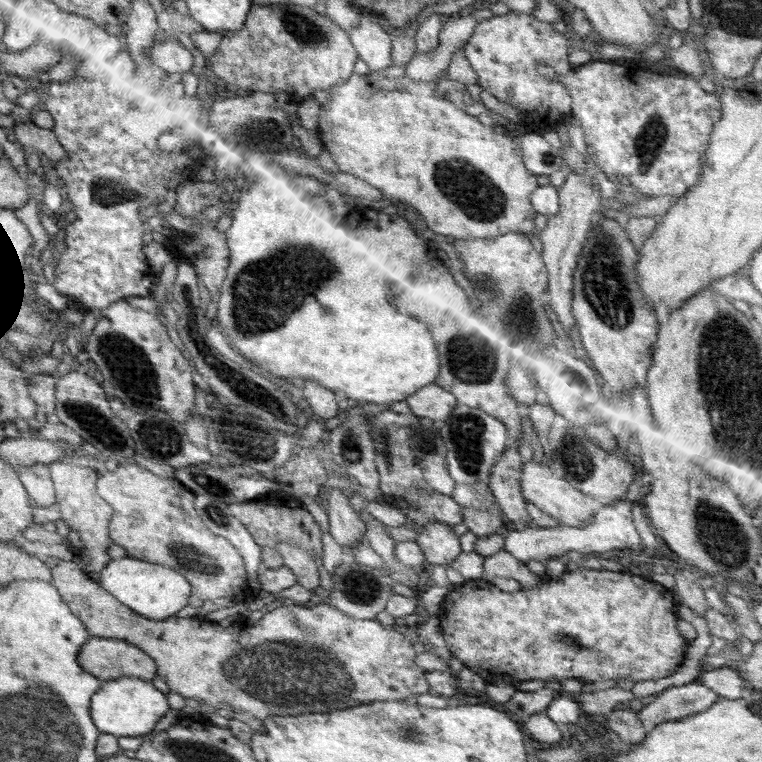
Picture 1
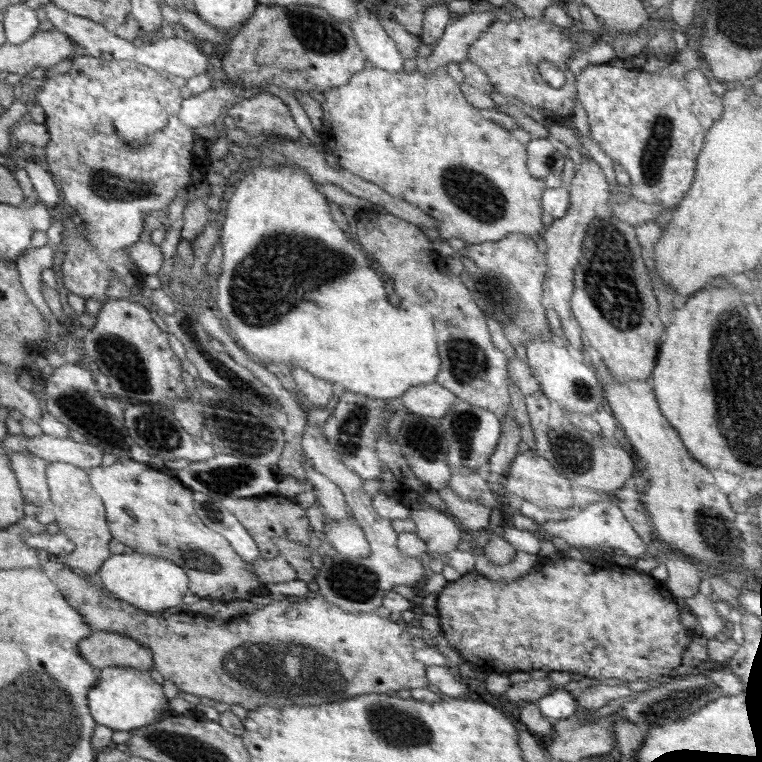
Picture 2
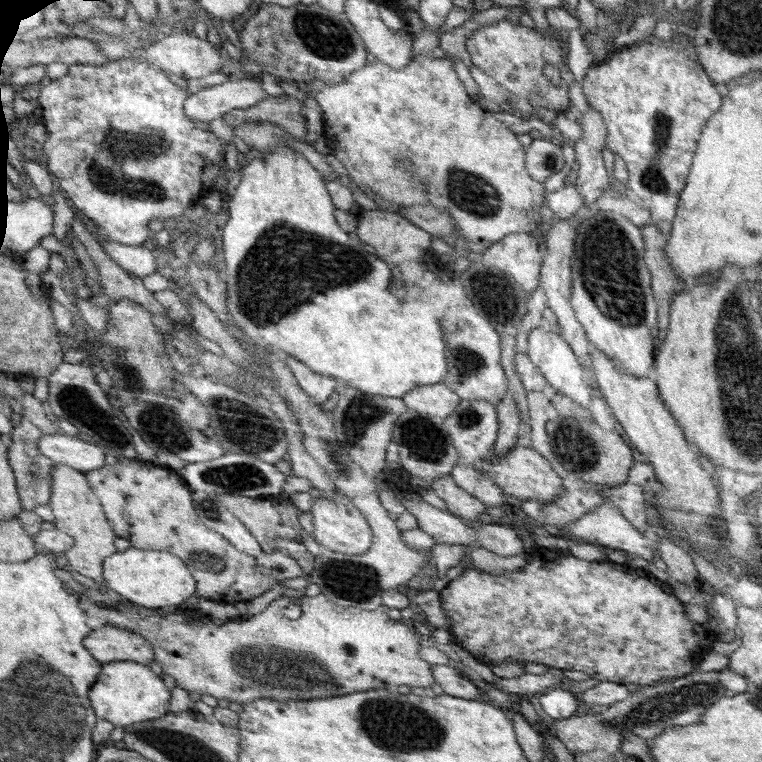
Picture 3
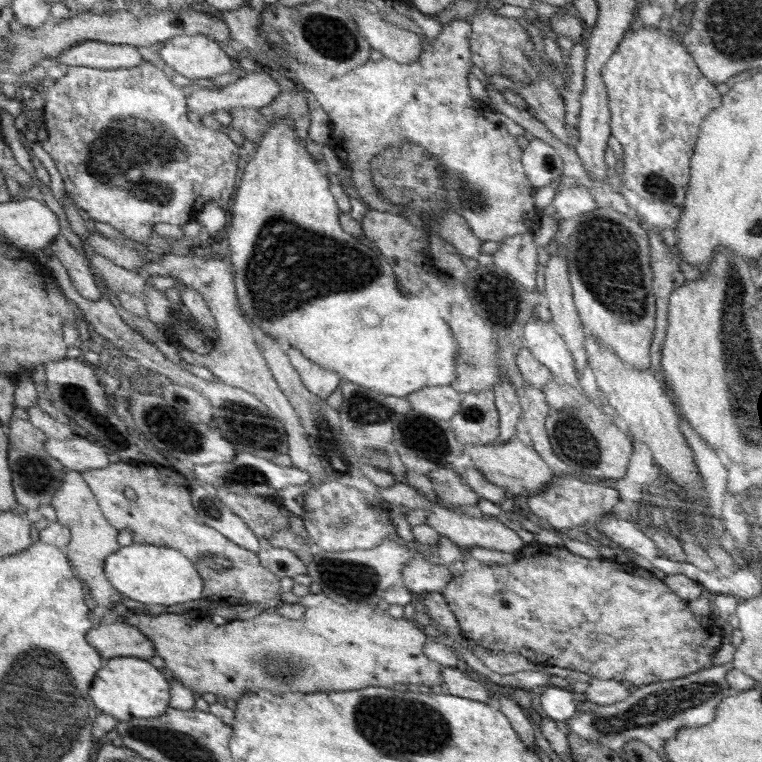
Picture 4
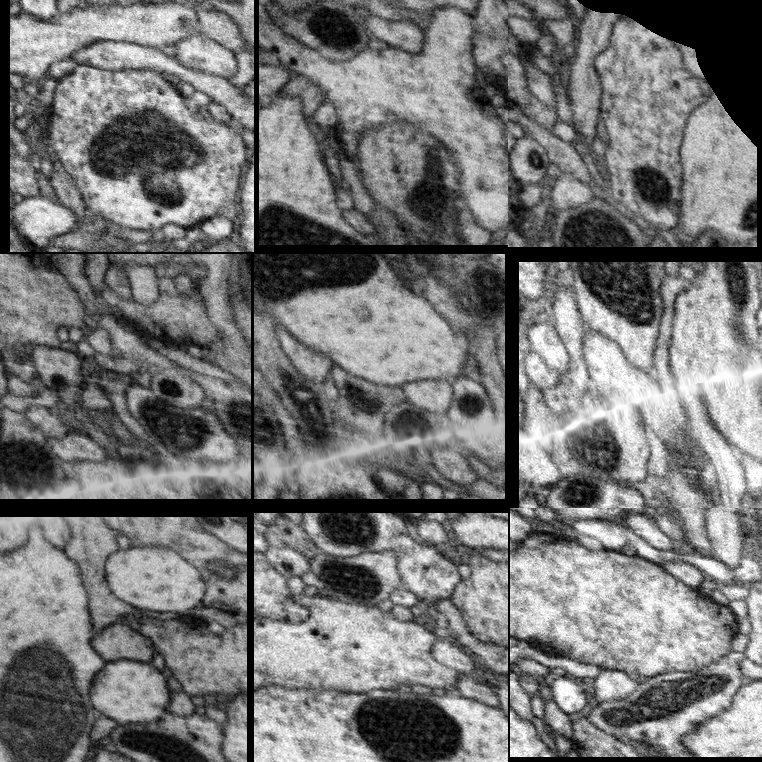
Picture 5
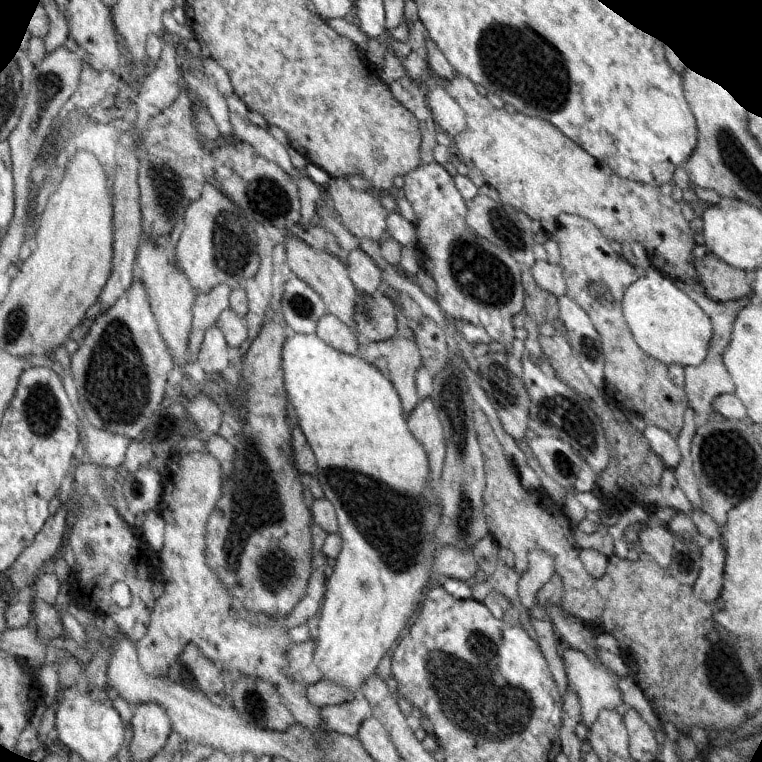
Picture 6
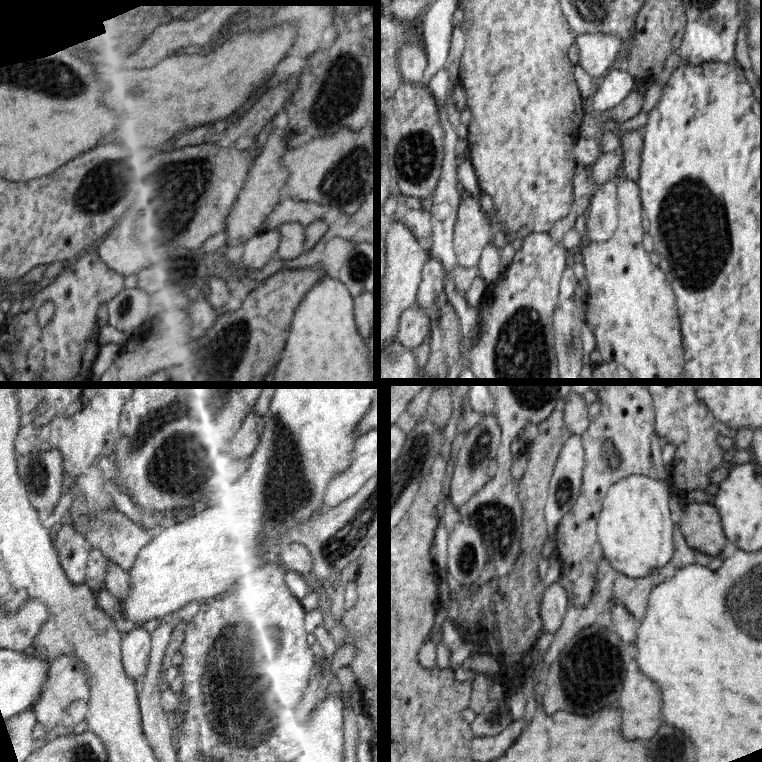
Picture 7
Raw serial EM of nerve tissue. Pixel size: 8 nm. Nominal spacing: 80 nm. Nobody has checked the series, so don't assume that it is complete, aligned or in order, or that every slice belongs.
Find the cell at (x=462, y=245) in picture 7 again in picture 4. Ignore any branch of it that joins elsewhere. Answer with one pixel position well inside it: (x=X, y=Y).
(x=463, y=530)

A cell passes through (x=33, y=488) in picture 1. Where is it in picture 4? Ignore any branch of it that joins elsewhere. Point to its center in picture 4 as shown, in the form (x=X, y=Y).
(x=38, y=476)

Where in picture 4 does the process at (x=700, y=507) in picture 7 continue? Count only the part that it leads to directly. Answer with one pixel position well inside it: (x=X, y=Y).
(x=117, y=639)

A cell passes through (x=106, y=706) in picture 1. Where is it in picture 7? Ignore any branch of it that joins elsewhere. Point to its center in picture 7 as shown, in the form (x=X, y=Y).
(x=749, y=511)

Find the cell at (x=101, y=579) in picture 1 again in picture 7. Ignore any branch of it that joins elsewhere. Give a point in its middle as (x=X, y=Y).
(x=634, y=526)

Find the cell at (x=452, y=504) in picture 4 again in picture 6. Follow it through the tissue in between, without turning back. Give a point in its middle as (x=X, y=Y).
(x=364, y=272)

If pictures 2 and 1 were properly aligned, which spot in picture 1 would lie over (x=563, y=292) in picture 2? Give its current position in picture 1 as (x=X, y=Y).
(x=558, y=289)

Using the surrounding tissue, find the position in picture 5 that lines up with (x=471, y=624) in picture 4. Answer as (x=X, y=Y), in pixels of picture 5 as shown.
(x=477, y=628)

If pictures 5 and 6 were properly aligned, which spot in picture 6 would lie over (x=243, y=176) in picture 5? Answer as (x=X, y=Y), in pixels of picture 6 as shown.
(x=409, y=627)

